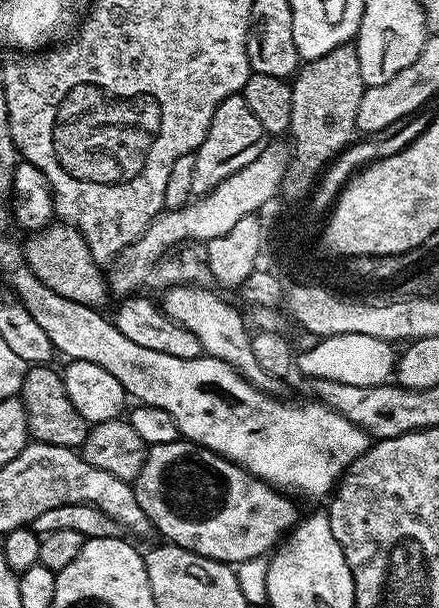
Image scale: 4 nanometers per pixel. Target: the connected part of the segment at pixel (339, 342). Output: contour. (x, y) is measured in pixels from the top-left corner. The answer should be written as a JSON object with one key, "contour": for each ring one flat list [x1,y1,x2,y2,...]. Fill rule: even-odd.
{"contour":[[337,334,314,341,312,348,298,353,297,368,311,380,349,382,353,386,377,386,392,379,397,363,397,352,388,341,369,338,369,334]]}

